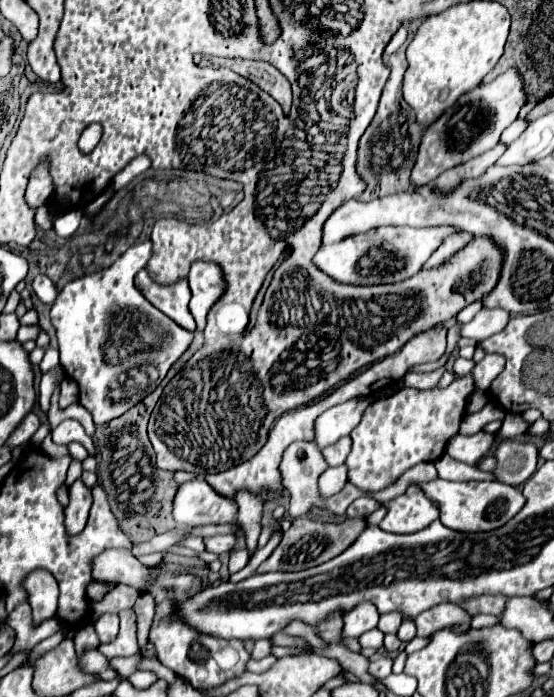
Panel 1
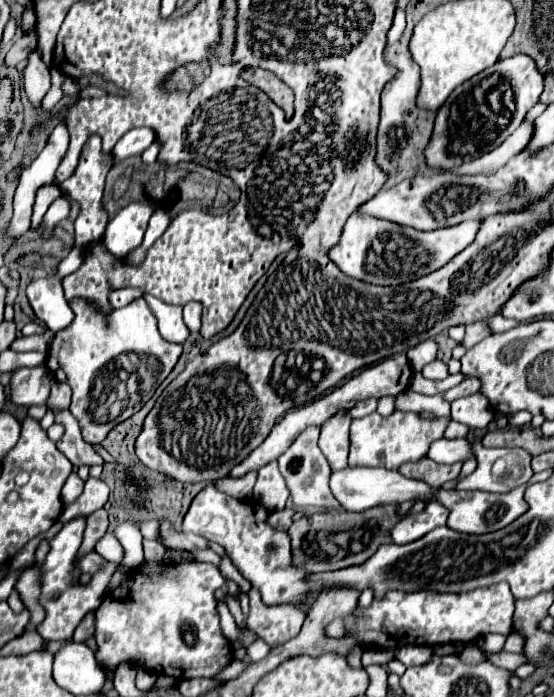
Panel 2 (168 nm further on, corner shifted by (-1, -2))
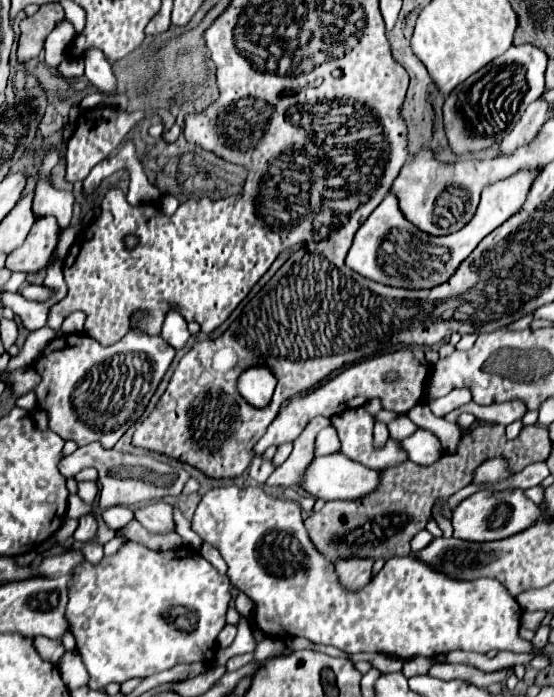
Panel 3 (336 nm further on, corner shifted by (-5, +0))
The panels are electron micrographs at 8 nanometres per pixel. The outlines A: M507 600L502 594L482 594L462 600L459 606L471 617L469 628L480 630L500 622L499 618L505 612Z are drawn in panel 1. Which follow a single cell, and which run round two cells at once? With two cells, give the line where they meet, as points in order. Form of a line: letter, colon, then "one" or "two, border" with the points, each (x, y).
A: two, border (471, 618), (479, 612), (491, 613), (498, 618)

